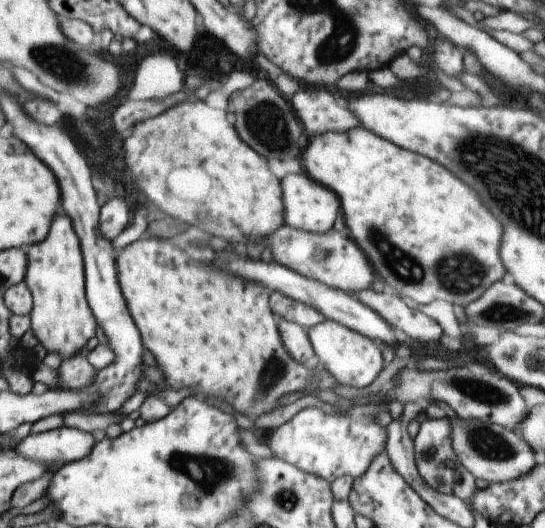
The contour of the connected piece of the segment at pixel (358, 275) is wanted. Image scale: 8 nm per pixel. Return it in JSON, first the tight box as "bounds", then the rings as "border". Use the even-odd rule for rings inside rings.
{"bounds":[267,224,373,295],"border":[[[284,224],[277,231],[271,232],[271,236],[267,236],[267,248],[271,248],[277,263],[301,276],[350,295],[369,290],[369,284],[373,280],[365,253],[357,245],[339,236],[339,231],[333,228],[323,233],[310,233]]]}

